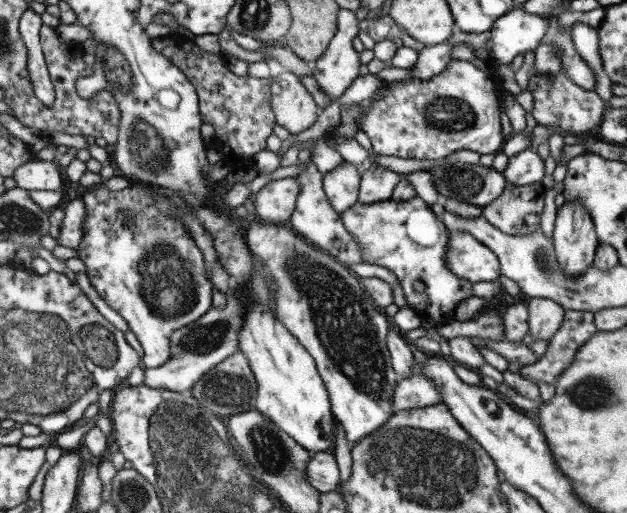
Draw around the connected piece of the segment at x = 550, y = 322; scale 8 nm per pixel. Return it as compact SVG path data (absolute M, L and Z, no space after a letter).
M533 297L528 301L529 333L537 340L548 339L562 325L565 309L558 302L545 297Z

